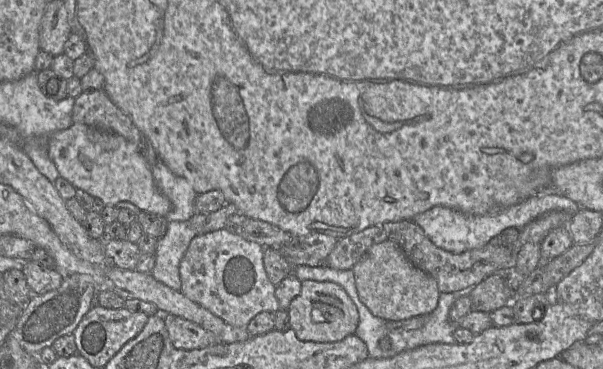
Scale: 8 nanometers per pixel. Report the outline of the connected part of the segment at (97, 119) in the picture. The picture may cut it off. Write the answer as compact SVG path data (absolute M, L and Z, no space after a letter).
M104 90L82 92L75 98L72 119L73 123L118 134L136 145L142 141L140 130L131 118L112 102Z

